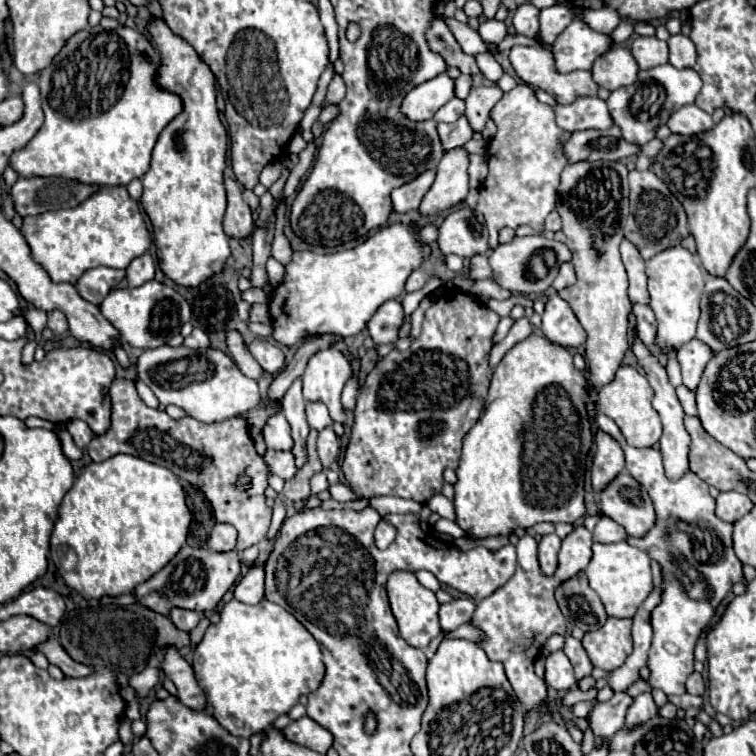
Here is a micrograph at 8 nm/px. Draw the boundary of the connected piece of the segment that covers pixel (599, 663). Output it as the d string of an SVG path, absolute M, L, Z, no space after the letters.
M609 617L605 627L585 633L581 643L595 667L615 671L625 663L625 659L633 653L631 625L633 619Z

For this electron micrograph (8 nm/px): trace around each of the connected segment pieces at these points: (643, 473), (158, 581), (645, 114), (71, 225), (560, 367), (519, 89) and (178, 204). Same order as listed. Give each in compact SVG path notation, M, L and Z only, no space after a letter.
M605 413L597 415L597 425L602 431L621 443L621 447L625 451L627 471L633 475L633 479L637 479L637 483L641 483L647 489L647 493L653 501L655 513L657 513L655 525L649 529L649 533L641 539L627 539L627 543L645 551L651 559L655 559L661 565L661 573L663 573L661 601L651 611L653 643L651 643L651 649L647 653L647 667L651 671L649 685L657 687L657 689L663 689L667 695L683 695L685 693L685 681L693 673L693 649L695 649L695 643L701 635L701 629L705 625L709 625L717 605L723 601L727 591L731 591L731 585L741 581L741 577L743 577L743 571L741 571L743 565L737 559L737 555L733 553L733 541L731 541L733 525L721 521L715 515L715 499L709 495L709 485L697 473L687 471L681 479L671 481L665 475L663 457L661 457L659 449L655 449L655 447L637 449L637 447L627 445L617 425Z
M185 545L159 573L155 573L149 581L141 583L135 589L135 595L141 605L165 615L169 613L169 607L173 605L211 613L221 601L221 597L235 583L239 573L241 573L241 559L237 551L217 553L217 551L209 551L207 547Z
M665 63L647 71L639 71L639 77L629 87L619 87L611 91L607 105L613 123L621 129L621 135L631 145L645 145L649 143L657 129L665 125L667 117L687 103L693 103L697 93L701 91L701 77L693 69L675 69L673 65Z
M101 187L73 209L25 217L21 233L31 247L33 261L49 273L51 281L71 285L75 285L91 267L105 265L125 269L151 245L151 235L145 227L139 205L129 197L125 187Z
M531 333L525 341L517 343L509 353L505 353L505 357L501 359L501 363L497 365L497 369L493 371L493 379L489 385L489 395L485 401L485 409L479 417L479 421L475 423L475 427L469 431L469 435L463 439L463 453L459 459L459 467L455 469L457 473L457 483L455 487L455 513L457 513L457 525L463 527L465 531L469 531L471 537L481 539L481 537L493 537L493 535L507 535L511 533L511 529L515 527L531 527L535 523L541 521L549 521L549 523L575 523L585 515L585 503L583 503L583 475L585 475L585 459L587 453L591 449L593 443L593 429L591 423L587 419L587 411L585 411L585 377L583 373L575 371L573 367L573 355L567 347L551 343L547 337L543 337L541 333Z
M519 83L509 93L503 93L491 109L491 119L497 125L497 133L487 147L489 175L479 191L475 211L485 217L489 247L493 249L499 245L497 233L503 227L517 229L519 225L529 225L537 233L543 231L545 217L557 203L557 183L565 167L561 143L569 139L569 133L557 127L551 107L539 103L527 83Z
M151 17L145 25L149 39L161 55L161 65L155 73L155 83L159 89L175 93L183 101L183 111L161 131L157 145L153 149L151 167L141 179L143 192L141 207L151 219L153 239L157 248L159 267L175 283L183 287L197 287L209 275L215 275L225 265L225 259L231 255L229 237L225 235L221 221L225 215L225 187L223 187L223 169L227 155L227 131L219 119L215 103L215 75L209 65L199 57L199 53L185 43L181 37L173 35L167 23L161 17Z

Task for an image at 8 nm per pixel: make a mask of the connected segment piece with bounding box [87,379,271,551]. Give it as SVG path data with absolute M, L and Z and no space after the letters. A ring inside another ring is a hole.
M115 379L109 387L109 397L111 425L103 435L93 435L91 443L87 445L87 453L93 461L105 461L117 453L127 453L167 467L177 477L203 491L219 523L231 523L237 529L237 551L243 551L265 539L271 523L271 507L265 503L267 471L255 451L247 419L233 417L211 425L193 417L175 421L165 411L147 407L139 397L137 387L129 379ZM185 449L189 449L191 455L195 455L199 461L185 461ZM241 475L251 479L249 489L237 487L237 479Z

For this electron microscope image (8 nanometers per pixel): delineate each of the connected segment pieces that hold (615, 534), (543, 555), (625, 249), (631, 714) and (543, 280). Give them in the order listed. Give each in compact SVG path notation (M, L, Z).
M601 517L595 525L595 531L593 531L593 541L599 541L599 543L619 543L619 541L625 541L627 539L627 531L617 525L613 519L609 517Z
M555 533L543 535L539 541L539 567L543 575L553 575L557 567L557 553L561 547L561 539Z
M629 239L621 241L621 259L629 275L629 299L633 303L647 303L649 295L645 291L645 259Z
M641 693L633 699L633 705L627 711L627 727L635 727L637 723L645 723L657 715L657 705L651 693Z
M543 235L515 237L511 243L499 245L489 255L489 265L491 265L491 271L493 271L491 279L511 293L521 293L521 295L545 293L553 283L561 261L569 261L569 259L571 259L569 249L563 243L549 241Z

